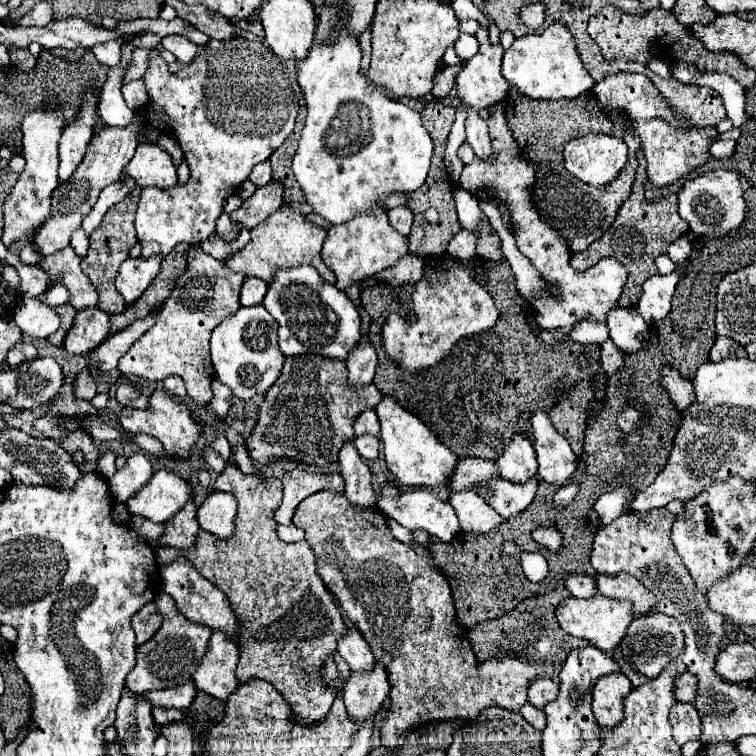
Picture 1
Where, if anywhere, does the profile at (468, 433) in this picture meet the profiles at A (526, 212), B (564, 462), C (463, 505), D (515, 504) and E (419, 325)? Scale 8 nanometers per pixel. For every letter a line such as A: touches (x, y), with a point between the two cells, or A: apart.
A: touches (533, 316)
B: touches (530, 423)
C: apart
D: apart
E: touches (456, 342)

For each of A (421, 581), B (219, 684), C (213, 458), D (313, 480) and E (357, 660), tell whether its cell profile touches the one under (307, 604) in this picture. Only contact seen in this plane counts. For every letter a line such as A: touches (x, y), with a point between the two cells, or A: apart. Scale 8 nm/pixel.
A: touches (323, 579)
B: touches (237, 661)
C: touches (223, 468)
D: touches (279, 503)
E: touches (342, 634)

